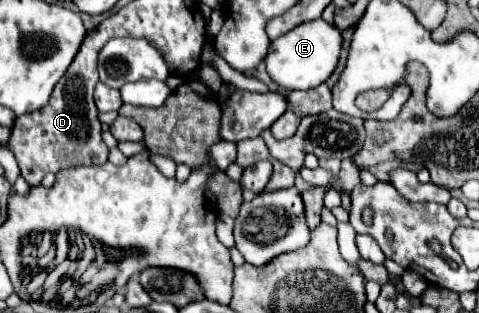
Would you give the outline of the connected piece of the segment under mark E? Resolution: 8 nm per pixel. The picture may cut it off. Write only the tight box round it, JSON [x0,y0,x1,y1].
[266,19,342,91]

